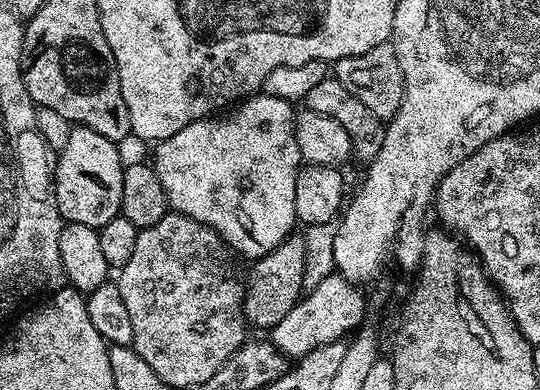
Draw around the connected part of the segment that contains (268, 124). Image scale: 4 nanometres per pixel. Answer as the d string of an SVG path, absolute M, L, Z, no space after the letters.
M260 92L218 115L191 121L181 127L177 135L169 135L169 139L158 142L153 149L153 164L157 179L161 179L161 187L165 187L168 206L174 212L197 219L197 223L205 223L217 231L240 258L258 259L269 255L273 247L292 236L294 229L291 228L297 225L293 194L301 158L295 134L296 112L292 102Z

